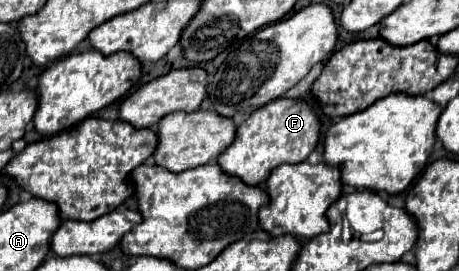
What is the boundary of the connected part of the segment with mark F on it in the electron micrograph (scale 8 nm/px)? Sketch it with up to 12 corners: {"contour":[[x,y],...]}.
{"contour":[[303,99],[253,111],[217,159],[247,185],[305,161],[321,119]]}

